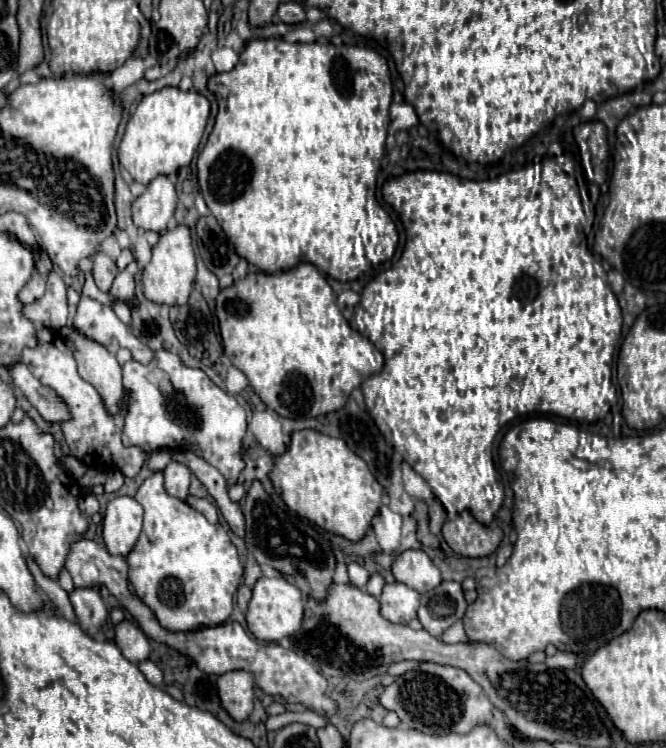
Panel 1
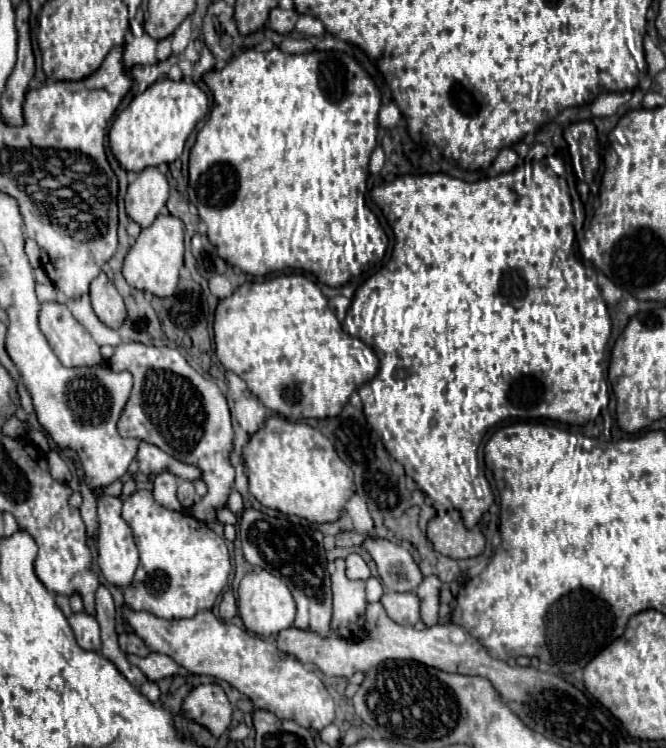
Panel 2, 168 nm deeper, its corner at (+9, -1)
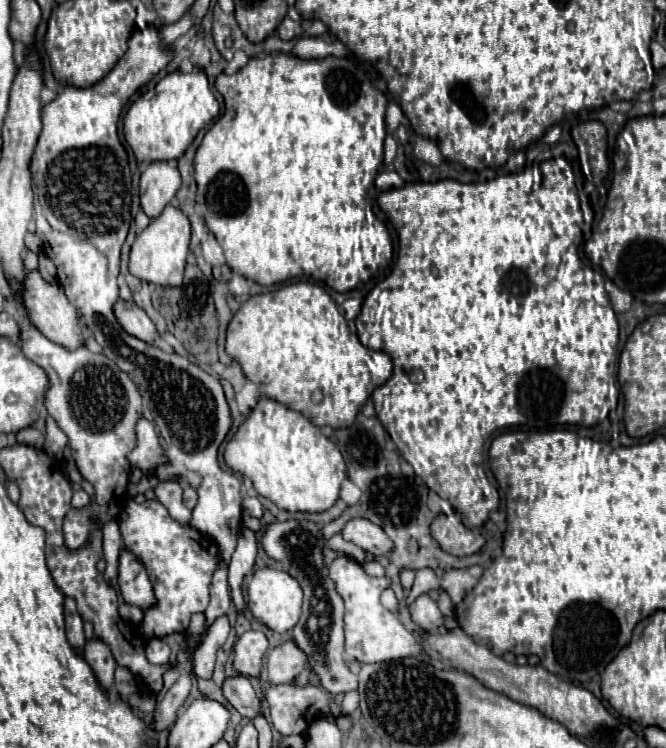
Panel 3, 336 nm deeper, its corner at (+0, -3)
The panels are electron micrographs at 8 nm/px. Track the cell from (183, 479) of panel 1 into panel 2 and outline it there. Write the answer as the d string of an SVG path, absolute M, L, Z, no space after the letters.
M159 473L153 481L153 497L159 505L171 511L183 511L181 503L177 501L177 477L173 473Z

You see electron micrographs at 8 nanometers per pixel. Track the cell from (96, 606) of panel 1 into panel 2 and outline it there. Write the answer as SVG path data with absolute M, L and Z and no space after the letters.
M75 613L69 617L69 625L75 633L79 647L85 651L101 651L101 637L99 637L99 623L95 617L87 613Z

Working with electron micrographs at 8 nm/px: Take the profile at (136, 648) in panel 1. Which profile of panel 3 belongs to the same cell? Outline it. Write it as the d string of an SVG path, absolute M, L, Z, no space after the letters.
M150 639L148 643L146 643L146 657L148 657L148 661L150 663L158 663L158 665L162 665L162 663L168 663L168 657L170 657L170 649L168 649L168 645L162 641L162 639Z

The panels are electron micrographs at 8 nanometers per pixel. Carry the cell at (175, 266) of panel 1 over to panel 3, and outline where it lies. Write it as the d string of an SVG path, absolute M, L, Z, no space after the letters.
M168 205L164 213L158 219L152 219L152 223L136 237L130 251L130 273L146 283L162 287L180 287L188 251L190 251L190 221L180 209Z

